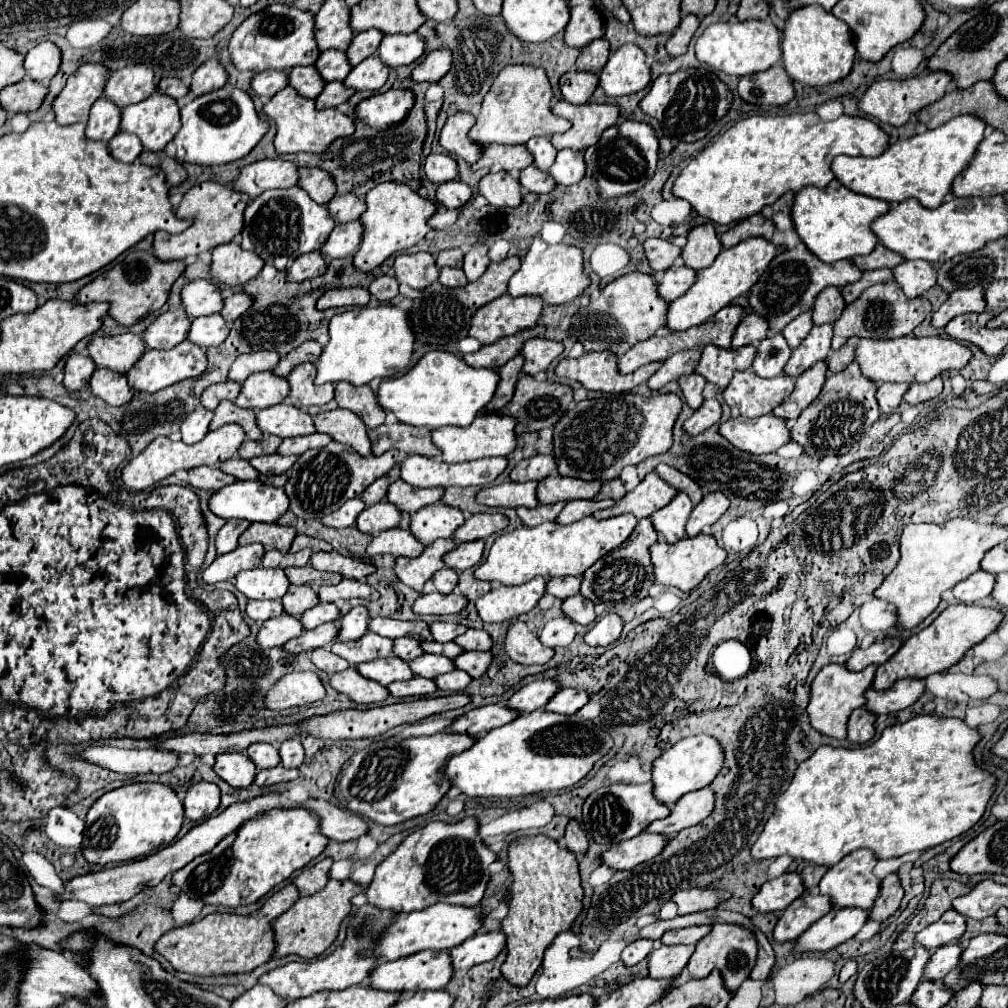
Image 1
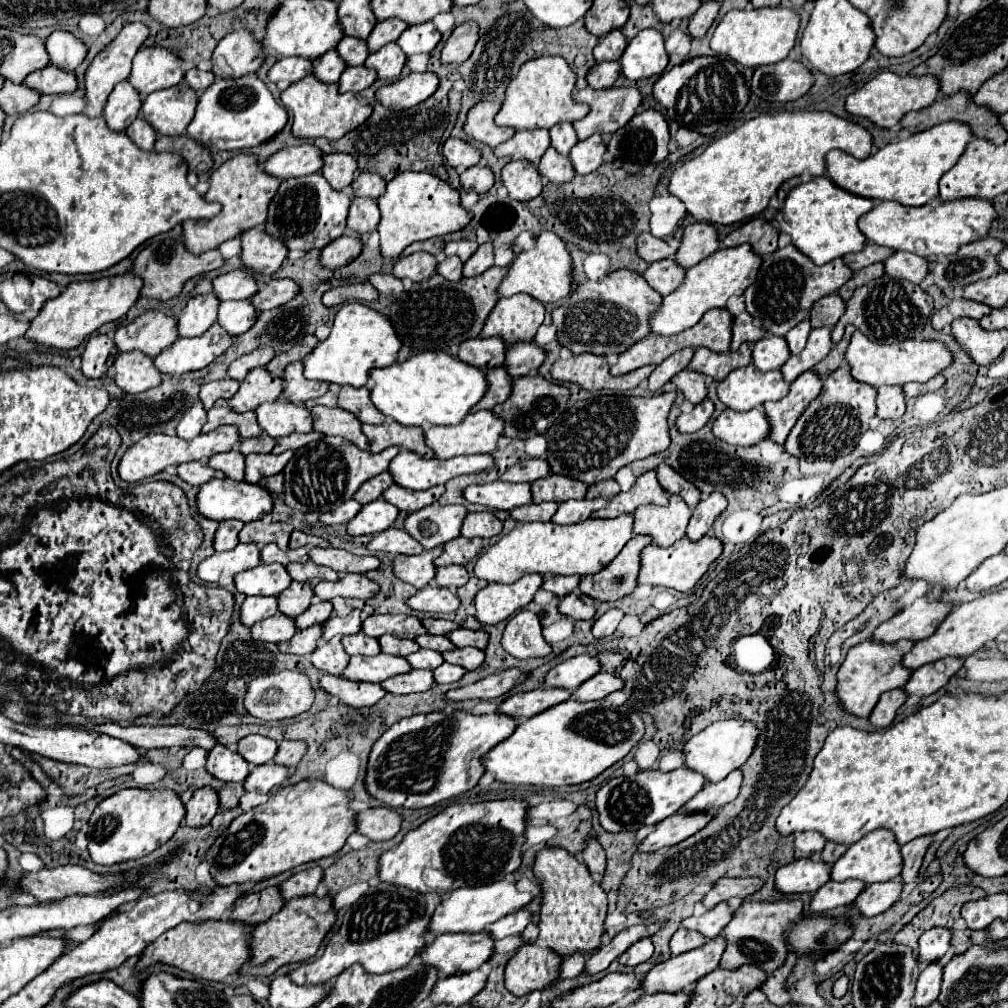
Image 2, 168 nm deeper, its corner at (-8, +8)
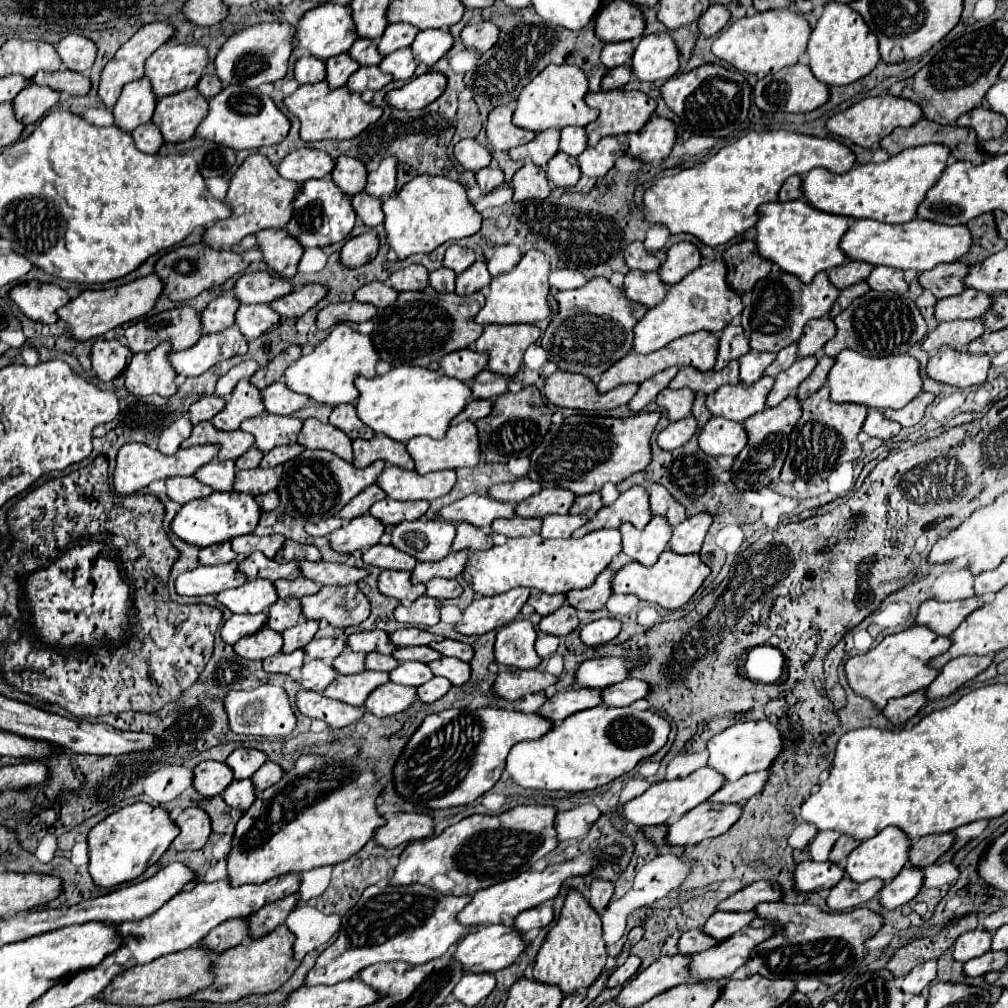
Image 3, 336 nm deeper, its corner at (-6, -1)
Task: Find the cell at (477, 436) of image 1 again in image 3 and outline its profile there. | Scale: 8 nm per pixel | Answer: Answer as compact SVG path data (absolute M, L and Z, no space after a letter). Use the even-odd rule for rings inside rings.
M472 421L450 427L442 441L434 441L430 437L414 437L406 447L416 463L416 471L422 475L442 469L476 467L480 463L478 429Z

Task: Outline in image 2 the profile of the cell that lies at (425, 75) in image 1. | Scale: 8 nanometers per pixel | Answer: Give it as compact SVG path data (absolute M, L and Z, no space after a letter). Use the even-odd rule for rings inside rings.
M464 22L454 28L452 36L448 38L446 46L442 48L442 62L444 64L462 64L476 46L478 40L478 28L476 22Z

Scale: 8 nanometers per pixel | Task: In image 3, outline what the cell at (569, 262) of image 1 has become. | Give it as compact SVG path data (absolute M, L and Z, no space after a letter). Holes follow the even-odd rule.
M540 249L524 253L520 263L510 273L502 273L492 279L488 287L486 305L478 311L476 321L484 325L490 323L508 325L508 323L536 323L540 319L546 319L550 315L548 275L550 275L550 261L544 259L544 253Z

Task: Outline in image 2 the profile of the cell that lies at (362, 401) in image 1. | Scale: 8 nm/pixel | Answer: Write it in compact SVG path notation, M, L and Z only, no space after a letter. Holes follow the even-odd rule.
M344 386L338 394L338 408L352 412L358 420L362 420L364 424L384 424L386 416L380 414L372 400L370 400L370 392L368 388L352 388L352 386Z

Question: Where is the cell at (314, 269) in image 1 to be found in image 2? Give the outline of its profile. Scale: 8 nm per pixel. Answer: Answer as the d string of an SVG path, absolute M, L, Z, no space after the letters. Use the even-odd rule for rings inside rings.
M340 236L332 244L322 248L320 262L332 270L332 268L340 268L340 266L350 264L352 260L356 260L356 256L360 256L360 252L362 252L362 240L360 238Z

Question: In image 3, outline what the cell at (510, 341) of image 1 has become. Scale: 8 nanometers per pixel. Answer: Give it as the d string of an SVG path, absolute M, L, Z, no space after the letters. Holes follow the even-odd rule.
M462 349L454 351L440 361L440 369L444 375L460 379L460 381L472 381L480 371L484 371L488 365L488 353L480 353L476 349Z

